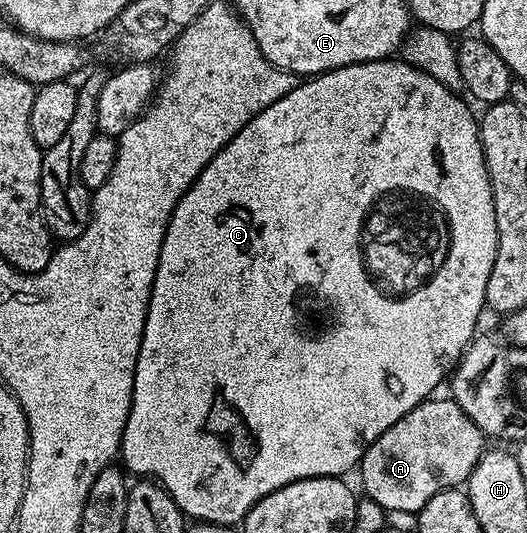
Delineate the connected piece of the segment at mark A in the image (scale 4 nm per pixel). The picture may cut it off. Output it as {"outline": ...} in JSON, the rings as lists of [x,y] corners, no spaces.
{"outline":[[[429,399],[422,402],[418,407],[414,407],[406,415],[402,415],[402,419],[398,419],[398,423],[394,423],[394,427],[390,427],[379,437],[375,443],[364,453],[364,458],[360,460],[358,466],[358,474],[360,473],[360,481],[364,484],[367,500],[378,503],[389,514],[392,513],[412,513],[419,514],[422,507],[426,507],[426,503],[430,503],[430,499],[434,499],[434,495],[438,495],[447,489],[454,489],[463,486],[467,482],[468,477],[474,471],[474,467],[478,463],[478,459],[486,451],[486,438],[484,432],[477,427],[474,419],[470,419],[470,415],[466,415],[466,411],[462,411],[462,407],[458,407],[458,403],[451,399],[445,401],[436,401],[437,399]]]}

